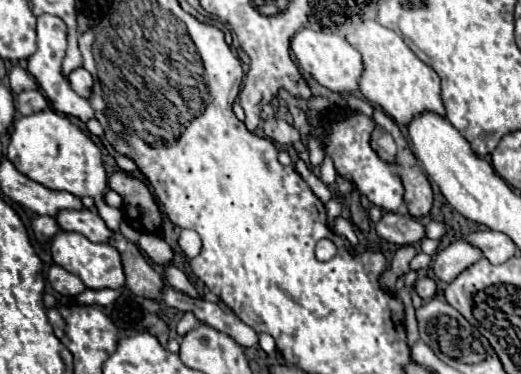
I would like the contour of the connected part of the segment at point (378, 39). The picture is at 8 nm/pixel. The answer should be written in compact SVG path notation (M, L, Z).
M375 20L363 22L361 28L349 32L347 42L359 50L363 58L363 74L359 78L359 92L365 100L369 100L375 106L381 106L387 116L391 116L397 124L407 126L409 120L423 112L431 110L437 114L445 114L441 94L439 94L439 76L433 68L423 64L403 42L399 34L393 30L381 26Z

